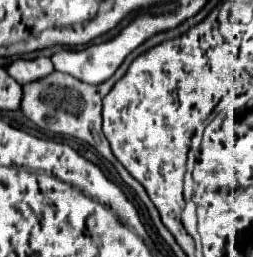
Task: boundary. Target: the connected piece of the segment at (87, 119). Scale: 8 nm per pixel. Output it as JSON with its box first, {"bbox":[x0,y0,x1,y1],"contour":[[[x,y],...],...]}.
{"bbox":[20,21,190,173],"contour":[[[184,21],[184,23],[178,25],[176,29],[170,29],[170,31],[166,31],[166,33],[160,33],[160,35],[148,39],[144,45],[140,45],[134,53],[130,53],[130,55],[126,57],[126,61],[118,67],[118,71],[116,71],[108,81],[104,81],[104,83],[100,83],[100,85],[88,85],[88,83],[82,83],[82,81],[78,81],[78,79],[74,79],[74,77],[70,77],[70,75],[66,75],[66,73],[54,71],[54,75],[48,75],[46,79],[40,79],[38,83],[30,83],[30,85],[24,87],[24,99],[22,99],[22,107],[20,107],[20,109],[22,109],[22,113],[24,113],[30,121],[34,121],[40,129],[52,131],[52,133],[60,133],[60,135],[70,135],[70,137],[76,137],[76,139],[86,141],[86,143],[92,145],[102,157],[106,157],[106,159],[118,169],[118,173],[126,173],[124,167],[122,167],[118,161],[114,161],[112,151],[110,151],[110,145],[108,145],[106,137],[102,135],[102,115],[100,115],[100,113],[102,113],[102,99],[104,99],[106,93],[114,87],[114,83],[120,79],[120,75],[126,73],[128,65],[130,65],[140,53],[148,51],[150,47],[154,47],[154,45],[158,45],[158,43],[162,43],[162,41],[180,37],[180,35],[184,35],[188,29],[190,29],[190,23]]]}

